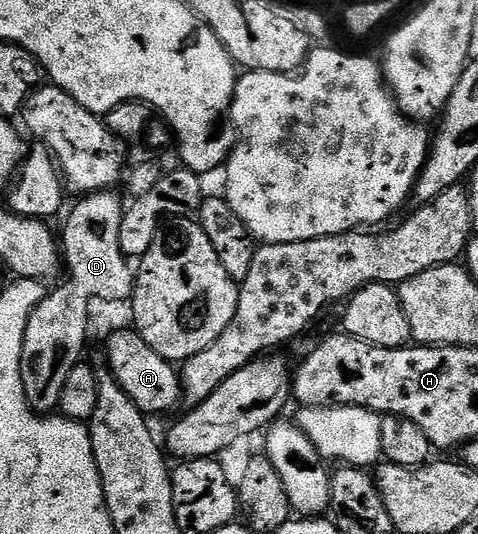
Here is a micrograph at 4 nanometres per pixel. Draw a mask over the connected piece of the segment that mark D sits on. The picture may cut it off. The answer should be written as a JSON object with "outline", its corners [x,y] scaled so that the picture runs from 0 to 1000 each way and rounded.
{"outline":[[[228,356],[178,365],[149,393],[130,446],[126,438],[130,483],[136,500],[142,498],[146,526],[103,545],[61,592],[44,652],[44,715],[52,747],[71,773],[96,779],[119,766],[142,700],[178,665],[174,659],[186,635],[184,562],[259,564],[280,549],[285,513],[249,463],[251,419],[264,390],[238,361]]]}

